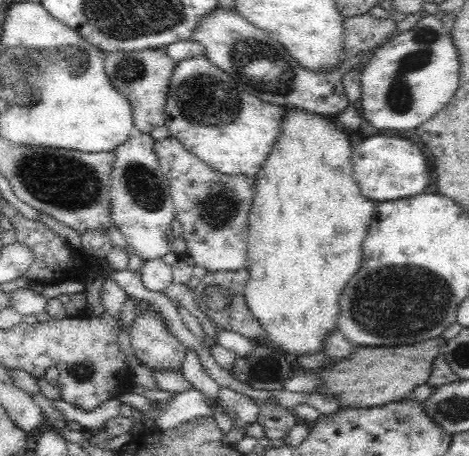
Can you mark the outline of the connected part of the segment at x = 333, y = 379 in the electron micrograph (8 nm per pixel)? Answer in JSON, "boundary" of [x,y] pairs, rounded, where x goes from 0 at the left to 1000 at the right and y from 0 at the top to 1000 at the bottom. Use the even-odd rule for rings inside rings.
{"boundary":[[[932,739],[881,757],[857,757],[851,761],[780,761],[755,757],[746,787],[714,792],[716,798],[712,798],[710,807],[670,816],[670,820],[682,822],[682,836],[687,836],[682,855],[674,855],[674,860],[710,868],[723,879],[725,888],[751,895],[793,895],[827,886],[832,879],[857,879],[876,864],[887,846],[908,842],[908,833],[921,820],[925,789],[942,776],[949,754],[951,746],[942,743],[942,739]]]}

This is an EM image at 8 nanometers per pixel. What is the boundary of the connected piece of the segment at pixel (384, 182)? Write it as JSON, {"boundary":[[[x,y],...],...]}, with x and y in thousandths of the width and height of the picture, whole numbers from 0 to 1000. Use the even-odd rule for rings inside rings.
{"boundary":[[[812,294],[793,296],[780,303],[780,307],[772,307],[772,316],[763,316],[763,320],[759,320],[759,307],[755,307],[755,325],[751,327],[751,395],[759,397],[772,430],[785,439],[832,443],[832,439],[874,434],[874,430],[900,425],[917,399],[917,373],[913,371],[913,355],[908,355],[910,344],[900,338],[904,329],[891,325],[883,311],[874,311],[874,307],[866,307],[866,303]]]}

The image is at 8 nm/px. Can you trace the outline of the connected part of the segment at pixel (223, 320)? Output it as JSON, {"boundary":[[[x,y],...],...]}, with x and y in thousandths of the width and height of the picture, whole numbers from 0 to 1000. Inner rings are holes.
{"boundary":[[[527,586],[514,588],[503,596],[473,594],[458,599],[439,599],[422,627],[412,636],[414,660],[435,691],[443,693],[461,721],[469,726],[495,726],[507,730],[533,748],[550,743],[554,732],[563,732],[563,721],[554,713],[537,684],[525,669],[525,654],[520,651],[520,632],[531,612],[531,592]]]}

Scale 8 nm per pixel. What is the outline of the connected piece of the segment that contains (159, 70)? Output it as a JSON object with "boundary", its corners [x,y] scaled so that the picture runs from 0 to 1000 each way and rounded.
{"boundary":[[[350,105],[228,114],[220,118],[220,127],[222,154],[235,173],[235,184],[273,217],[281,235],[286,281],[318,294],[333,276],[352,272],[358,184],[362,184],[362,171],[377,136],[358,123]]]}

